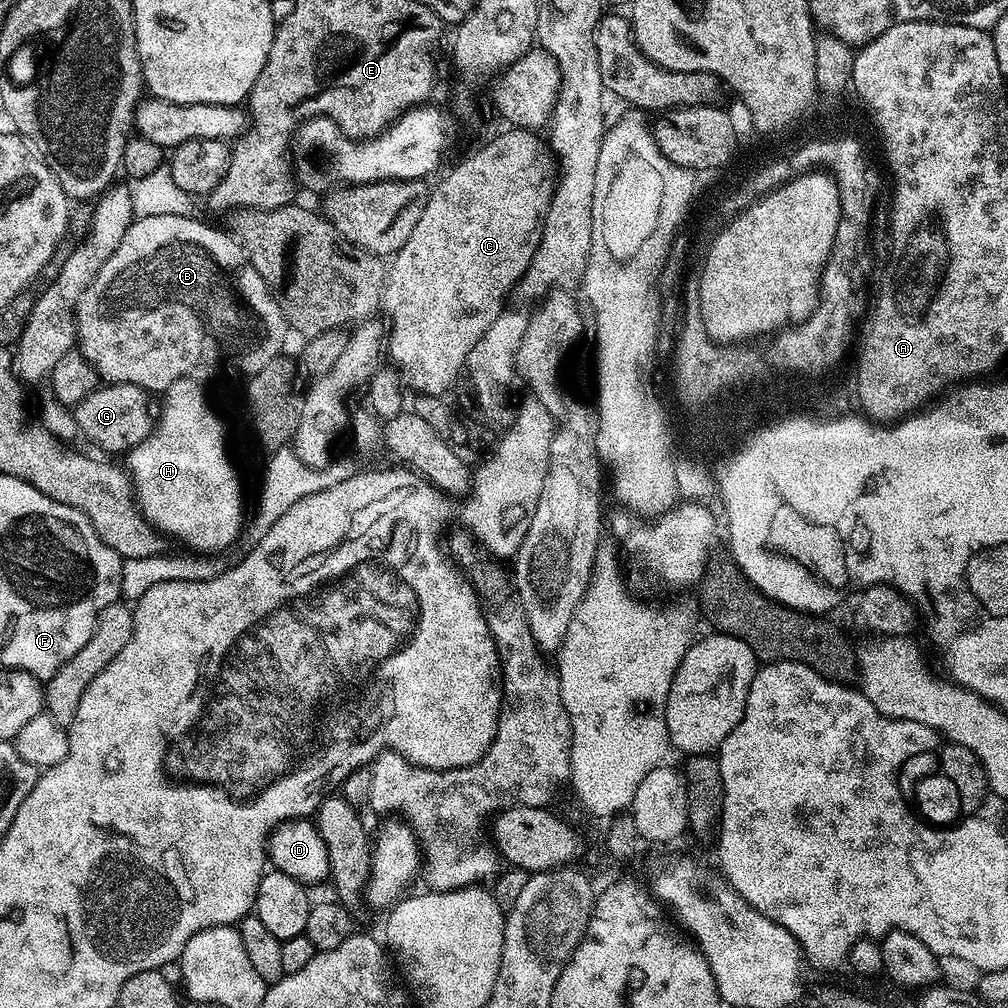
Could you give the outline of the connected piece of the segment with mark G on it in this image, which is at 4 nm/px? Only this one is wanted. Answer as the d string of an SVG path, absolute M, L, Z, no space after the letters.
M105 383L97 387L74 409L76 426L81 437L93 440L104 452L127 454L148 440L154 431L149 393L133 384Z

